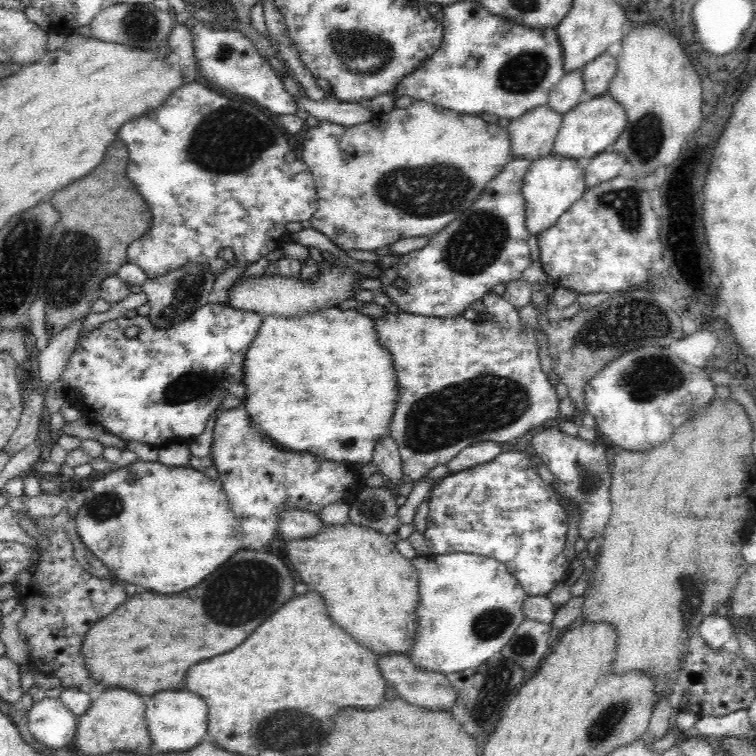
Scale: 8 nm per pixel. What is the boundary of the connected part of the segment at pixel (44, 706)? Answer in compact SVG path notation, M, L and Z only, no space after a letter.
M46 697L40 702L34 703L27 712L27 723L29 731L34 735L34 739L46 745L49 749L73 748L71 742L77 730L77 716L66 708L66 705L59 698Z

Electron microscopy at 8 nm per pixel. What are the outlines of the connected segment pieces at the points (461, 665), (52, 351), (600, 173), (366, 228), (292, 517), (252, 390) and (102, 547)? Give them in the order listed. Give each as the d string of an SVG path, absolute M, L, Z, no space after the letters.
M465 552L445 555L418 555L411 563L419 576L419 597L416 606L417 638L413 642L408 658L418 668L430 672L450 674L484 664L514 637L524 622L522 602L527 594L504 564L482 555Z
M80 318L72 324L68 324L62 332L58 332L50 338L48 346L38 354L37 374L44 386L50 386L52 382L56 383L60 380L60 372L64 372L68 357L76 346L84 319Z
M610 149L594 156L583 164L586 188L594 188L602 182L617 178L627 165L627 161L618 152L612 152Z
M413 101L406 108L395 107L389 113L381 113L380 122L378 122L378 114L374 114L370 122L355 124L351 127L341 127L328 120L322 120L319 123L320 126L312 127L312 130L306 132L306 140L302 144L302 161L312 172L318 197L317 210L311 217L310 224L311 228L327 236L330 242L333 242L340 250L374 251L376 248L390 246L396 240L414 236L428 237L434 232L440 232L440 229L444 229L468 208L471 208L470 206L478 200L478 196L486 189L486 186L502 172L504 166L514 159L507 127L500 127L494 119L484 120L476 115L461 115L456 111L440 108L424 101Z
M282 508L278 512L278 531L285 540L296 540L296 538L310 537L320 532L324 523L316 514L298 510L297 508Z
M326 308L316 312L301 313L300 316L264 316L256 336L252 338L246 352L246 410L252 418L252 424L272 440L276 447L286 448L282 451L308 453L320 459L328 459L334 463L358 463L364 465L372 460L376 442L389 433L392 420L392 404L396 404L396 369L392 367L392 355L378 343L376 329L372 317L360 313L357 309Z
M139 459L134 464L130 464L125 468L119 468L116 471L106 474L103 478L94 481L92 485L84 490L84 494L85 503L74 518L78 538L90 549L90 552L92 552L95 557L98 557L98 560L102 561L108 567L108 570L113 576L126 582L126 584L136 584L136 586L142 586L142 588L146 588L146 590L154 590L154 592L160 592L160 594L182 592L182 590L188 590L188 588L196 586L198 582L202 582L202 580L204 580L208 574L212 574L220 564L224 564L236 550L240 550L240 548L244 546L244 544L242 544L242 528L240 528L240 522L238 522L238 519L232 514L224 490L222 490L212 478L205 476L202 471L192 468L190 465L166 467L157 461L143 462Z

